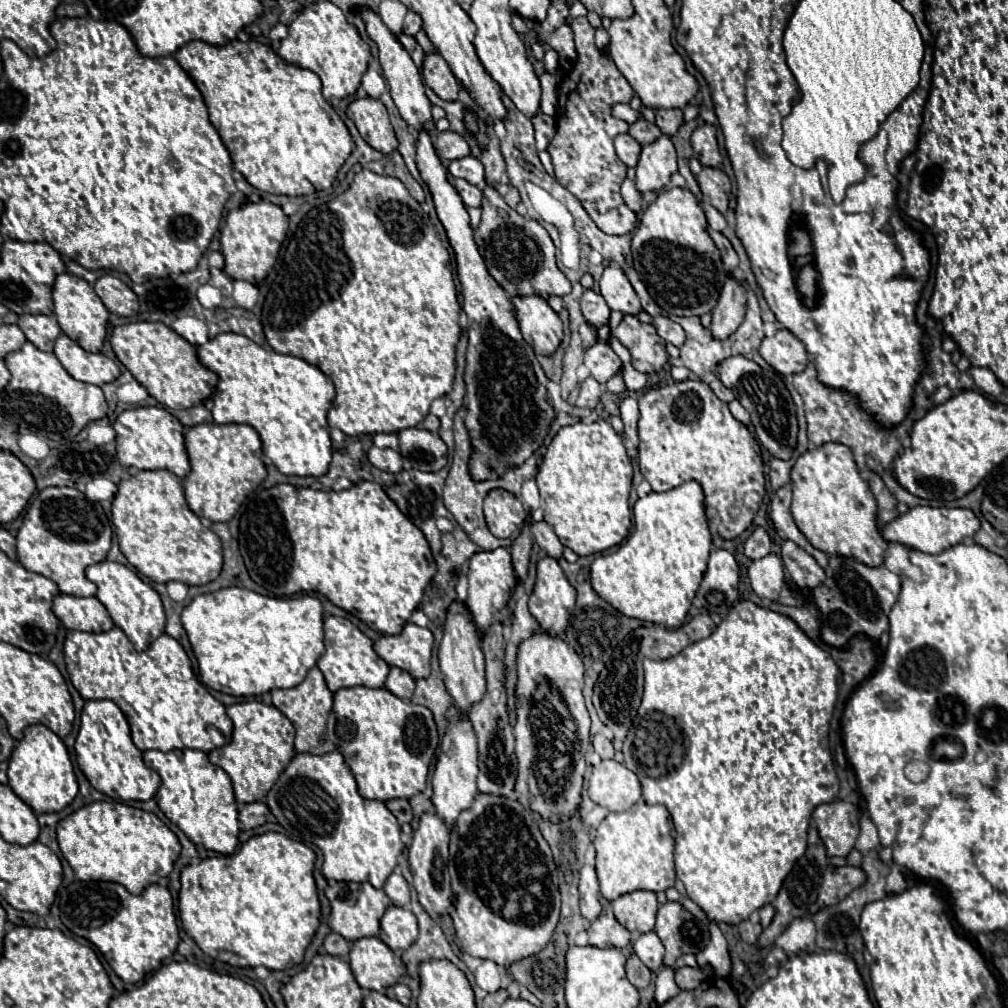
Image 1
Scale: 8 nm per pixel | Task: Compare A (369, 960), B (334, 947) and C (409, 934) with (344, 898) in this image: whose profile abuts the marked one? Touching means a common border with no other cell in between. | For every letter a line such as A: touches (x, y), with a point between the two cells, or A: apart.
A: touches (363, 938)
B: touches (341, 936)
C: touches (379, 923)

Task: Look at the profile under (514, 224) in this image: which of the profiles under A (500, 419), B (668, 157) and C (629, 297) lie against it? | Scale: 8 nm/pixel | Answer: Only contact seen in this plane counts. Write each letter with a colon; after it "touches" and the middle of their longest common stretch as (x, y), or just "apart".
A: touches (486, 265)
B: apart
C: apart

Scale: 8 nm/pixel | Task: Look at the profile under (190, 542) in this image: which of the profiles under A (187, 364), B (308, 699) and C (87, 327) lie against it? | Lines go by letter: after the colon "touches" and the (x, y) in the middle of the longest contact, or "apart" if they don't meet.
A: apart
B: apart
C: apart

